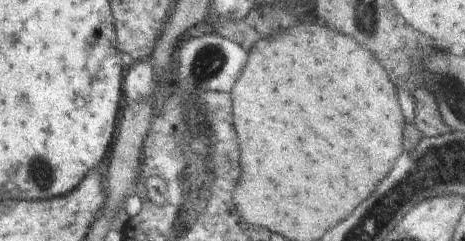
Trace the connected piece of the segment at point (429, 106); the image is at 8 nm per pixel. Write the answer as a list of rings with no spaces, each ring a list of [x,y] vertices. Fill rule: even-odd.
[[[424,86],[413,90],[415,125],[424,137],[437,137],[449,130],[441,117],[434,95]]]

